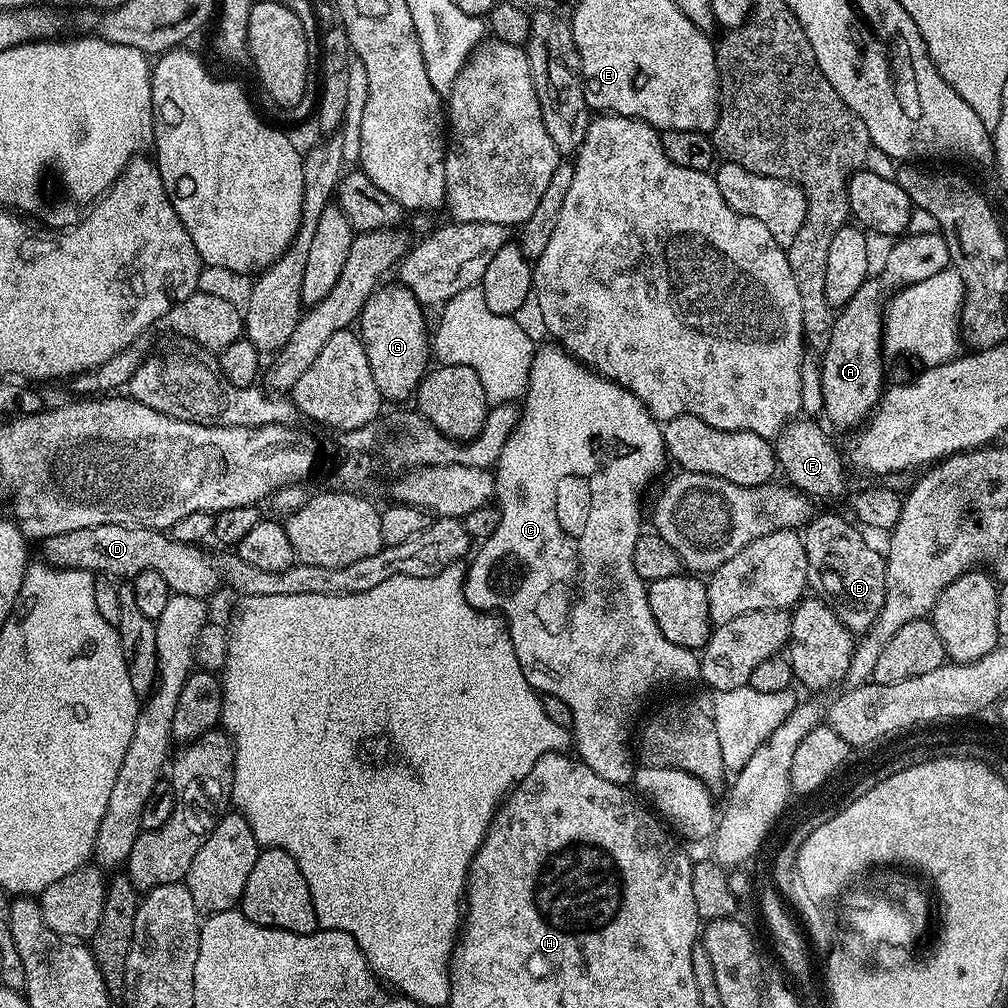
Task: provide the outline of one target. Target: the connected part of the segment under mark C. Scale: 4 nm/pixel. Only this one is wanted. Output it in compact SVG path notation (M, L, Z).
M548 342L545 348L537 347L530 366L528 392L522 401L516 429L506 440L506 446L502 446L502 454L494 465L494 500L500 510L498 530L494 530L494 534L490 534L490 538L475 549L476 557L474 552L472 565L467 565L464 578L464 596L468 604L480 612L499 614L508 625L508 633L514 642L514 654L518 654L518 666L522 666L526 682L530 682L530 686L544 696L562 698L562 702L570 706L570 714L574 714L571 731L574 733L575 755L586 766L590 766L590 770L594 770L598 778L606 778L606 782L625 786L631 785L634 780L634 763L632 764L632 756L628 753L627 740L632 736L632 719L639 714L644 699L663 684L688 684L691 680L700 680L699 655L693 649L670 642L670 638L666 638L666 634L658 630L654 610L650 610L646 581L638 578L638 570L634 570L634 542L638 542L642 531L640 499L643 498L648 483L663 470L664 464L666 465L666 453L661 421L648 413L648 408L633 392L626 390L621 384L615 384L613 380L599 376L555 343Z

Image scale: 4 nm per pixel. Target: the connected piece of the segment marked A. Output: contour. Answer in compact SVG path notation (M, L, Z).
M939 231L932 233L908 234L897 239L896 244L888 252L884 265L880 268L880 277L869 278L862 286L858 286L858 294L850 298L850 302L839 309L836 321L830 334L830 346L822 353L820 373L822 374L822 398L824 399L823 415L836 428L855 430L872 414L873 408L880 403L880 397L885 391L884 384L884 313L886 311L886 297L897 290L907 288L923 280L935 281L936 276L945 267L951 265L950 250L946 246L943 235Z

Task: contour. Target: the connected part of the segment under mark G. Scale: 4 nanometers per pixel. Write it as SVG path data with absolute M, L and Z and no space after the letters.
M376 288L361 310L358 335L381 397L385 401L411 401L430 368L430 324L424 321L425 309L418 298L412 292L396 288Z

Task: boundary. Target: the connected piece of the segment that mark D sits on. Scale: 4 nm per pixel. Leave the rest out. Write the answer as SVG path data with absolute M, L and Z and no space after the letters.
M107 524L106 526L86 526L86 530L70 530L70 534L58 534L57 536L51 536L42 541L42 548L44 548L43 559L47 563L51 564L53 569L56 570L73 570L78 569L83 572L90 572L93 574L99 574L104 578L117 578L116 576L124 576L120 578L131 578L142 574L142 570L158 570L158 574L162 574L162 578L166 578L166 586L170 586L173 593L177 596L199 596L201 598L208 598L208 595L215 590L216 587L221 587L222 577L220 574L220 569L218 567L217 561L215 559L211 560L203 551L203 547L194 544L183 544L178 542L172 537L167 531L158 528L136 528L134 526L118 526L117 524Z

